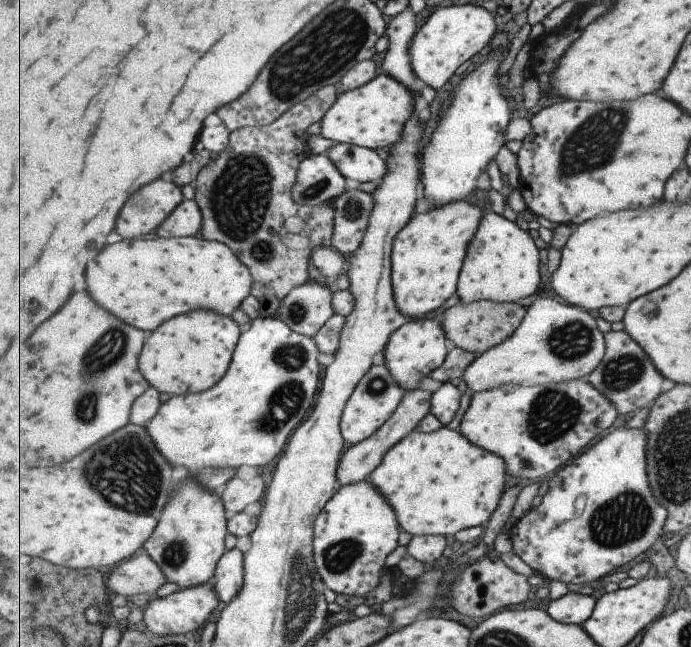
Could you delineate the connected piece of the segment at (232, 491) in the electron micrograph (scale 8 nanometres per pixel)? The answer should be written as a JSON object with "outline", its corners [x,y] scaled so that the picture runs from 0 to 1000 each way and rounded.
{"outline":[[[376,734],[355,743],[336,740],[320,759],[321,776],[331,796],[352,793],[357,782],[384,770],[384,745]]]}

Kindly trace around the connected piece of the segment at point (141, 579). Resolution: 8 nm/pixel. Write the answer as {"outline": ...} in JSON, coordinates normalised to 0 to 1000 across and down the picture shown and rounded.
{"outline":[[[216,856],[181,866],[156,893],[153,907],[169,921],[190,924],[195,918],[216,918],[224,924],[230,909],[243,901],[236,881]]]}

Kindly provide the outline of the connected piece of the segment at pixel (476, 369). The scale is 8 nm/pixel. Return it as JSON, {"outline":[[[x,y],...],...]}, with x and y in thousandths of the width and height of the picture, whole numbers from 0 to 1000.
{"outline":[[[771,461],[771,468],[763,476],[763,487],[747,512],[735,526],[705,541],[674,570],[669,586],[686,607],[715,603],[735,595],[758,595],[774,598],[800,592],[821,592],[844,586],[857,578],[874,558],[877,527],[873,513],[864,504],[864,495],[842,474],[812,470],[795,461]]]}

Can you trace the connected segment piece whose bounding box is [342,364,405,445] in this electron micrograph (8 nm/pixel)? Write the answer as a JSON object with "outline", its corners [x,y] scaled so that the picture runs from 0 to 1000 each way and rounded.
{"outline":[[[557,563],[540,566],[538,572],[525,584],[509,611],[504,628],[499,631],[495,646],[495,671],[499,682],[508,688],[520,688],[522,683],[546,669],[579,632],[585,620],[586,604],[569,586]]]}

